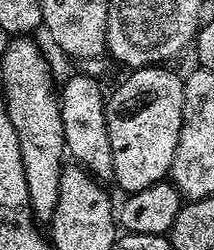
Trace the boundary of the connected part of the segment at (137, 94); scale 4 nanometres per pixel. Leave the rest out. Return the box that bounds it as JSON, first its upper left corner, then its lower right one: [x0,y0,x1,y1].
[106,66,184,194]

